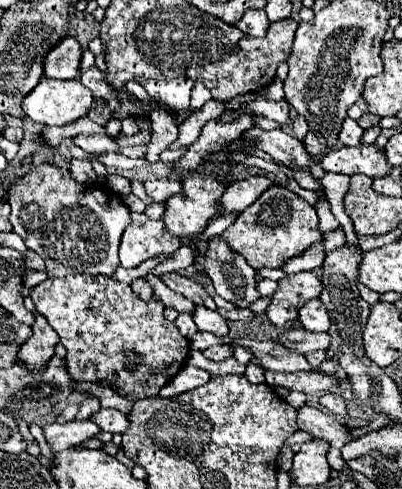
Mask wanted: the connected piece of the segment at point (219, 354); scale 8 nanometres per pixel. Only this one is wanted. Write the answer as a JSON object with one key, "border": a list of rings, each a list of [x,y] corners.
{"border":[[[210,346],[210,348],[202,350],[202,354],[204,354],[208,360],[222,362],[222,360],[226,360],[226,358],[232,356],[232,348],[230,348],[230,346]]]}

